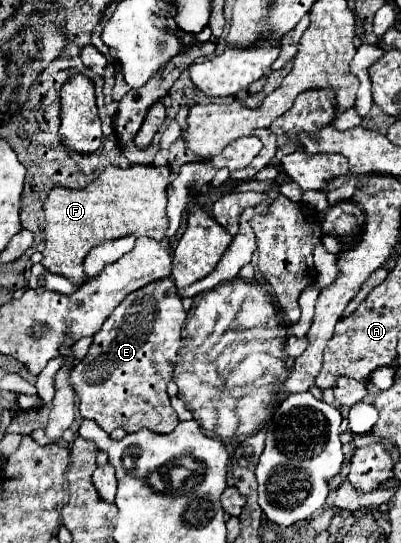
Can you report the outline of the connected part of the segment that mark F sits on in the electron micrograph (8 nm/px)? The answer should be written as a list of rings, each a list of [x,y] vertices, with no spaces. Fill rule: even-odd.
[[[109,165],[89,189],[53,187],[43,209],[47,217],[43,265],[49,273],[63,275],[75,285],[83,283],[83,259],[101,241],[113,241],[125,235],[145,235],[161,241],[165,237],[167,188],[171,182],[167,166],[129,165],[127,169]],[[111,171],[117,171],[115,175]]]

